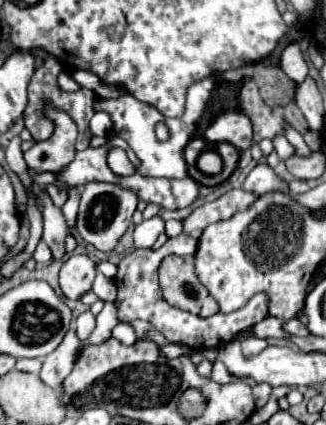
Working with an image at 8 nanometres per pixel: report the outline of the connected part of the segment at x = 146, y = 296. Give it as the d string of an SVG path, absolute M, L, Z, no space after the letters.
M178 235L178 237L170 237L158 251L150 251L150 249L134 249L132 253L128 253L120 263L118 263L118 273L116 273L116 287L118 287L118 299L116 299L116 307L118 307L118 315L120 321L132 323L136 319L144 319L148 323L152 323L168 341L174 343L184 343L190 349L216 349L222 343L232 341L242 329L260 323L266 315L268 315L268 293L258 293L254 295L242 309L232 311L232 313L216 313L212 317L198 317L192 315L188 311L182 311L178 307L172 307L170 303L164 301L162 291L158 287L158 265L162 263L164 257L168 255L194 255L196 253L196 239L188 237L188 235Z

